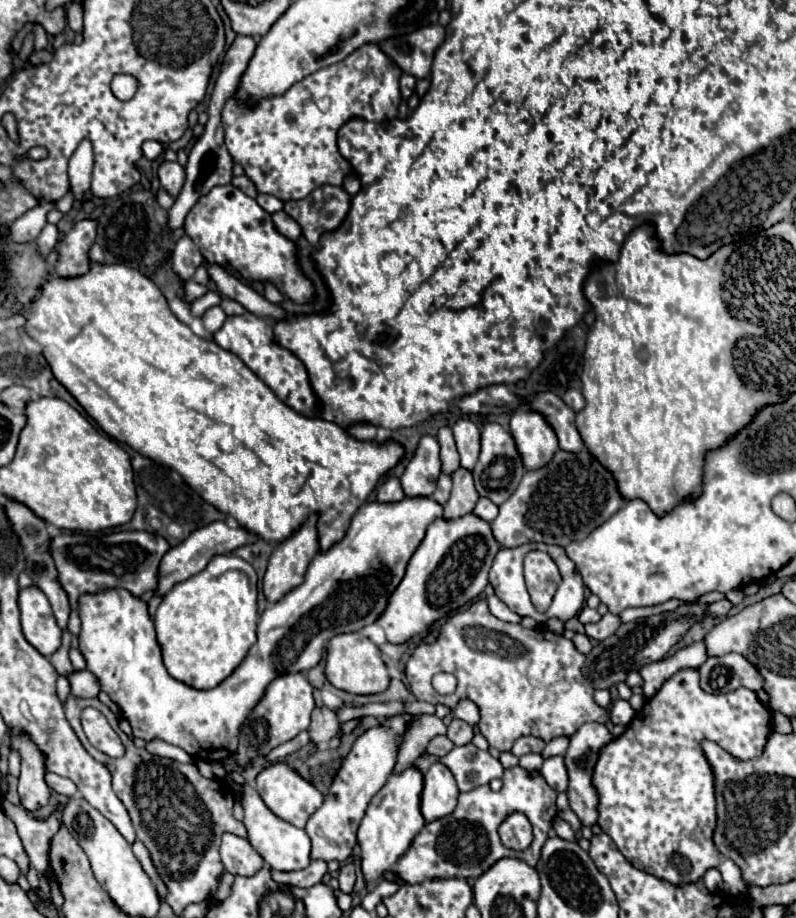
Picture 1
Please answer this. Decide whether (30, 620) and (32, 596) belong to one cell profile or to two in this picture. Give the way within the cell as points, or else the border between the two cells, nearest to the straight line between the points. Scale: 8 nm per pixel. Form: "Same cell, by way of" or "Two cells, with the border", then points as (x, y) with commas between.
Same cell, by way of (32, 611)

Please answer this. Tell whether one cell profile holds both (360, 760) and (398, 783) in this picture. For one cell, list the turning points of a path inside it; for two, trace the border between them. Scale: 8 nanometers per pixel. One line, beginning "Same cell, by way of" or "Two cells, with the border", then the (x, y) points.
Two cells, with the border (358, 843), (359, 824), (365, 815), (369, 802), (386, 784), (389, 776), (394, 773)

